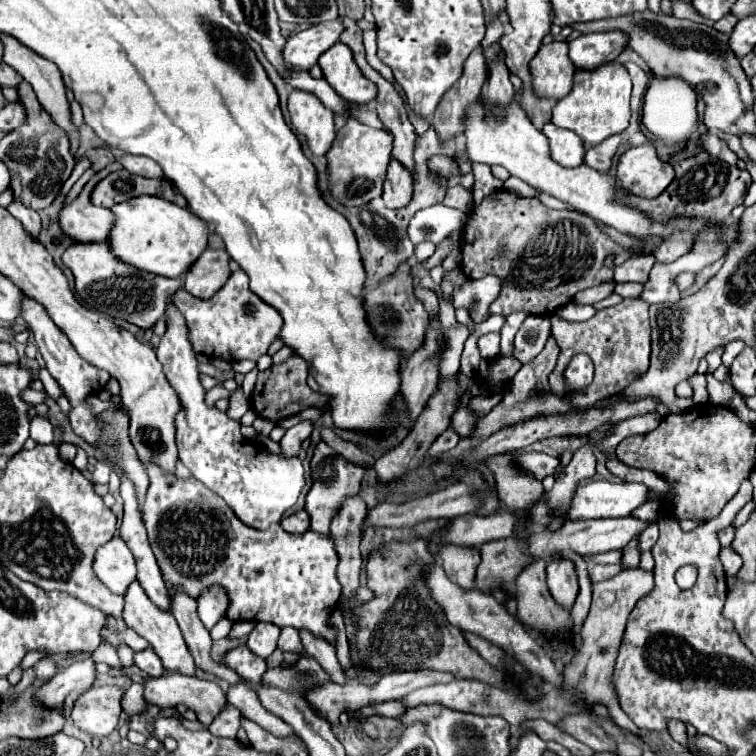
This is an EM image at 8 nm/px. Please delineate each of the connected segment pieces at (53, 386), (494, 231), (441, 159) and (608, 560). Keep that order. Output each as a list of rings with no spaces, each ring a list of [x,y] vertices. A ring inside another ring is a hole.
[[[46,368],[40,370],[39,379],[44,385],[44,390],[54,400],[63,396],[62,389],[58,386],[58,383],[52,378]]]
[[[496,190],[486,196],[482,204],[470,214],[462,234],[462,272],[468,278],[482,278],[492,274],[502,280],[502,290],[490,304],[490,314],[554,314],[556,308],[572,302],[576,292],[612,280],[612,268],[606,268],[604,264],[606,256],[614,256],[614,266],[620,266],[632,254],[620,250],[618,244],[614,244],[604,232],[600,232],[600,228],[596,228],[592,218],[568,210],[550,210],[536,198],[520,198],[508,190]],[[504,244],[506,254],[498,254]]]
[[[442,155],[433,156],[428,162],[429,168],[446,178],[459,175],[458,165],[454,159]]]
[[[606,552],[606,554],[592,554],[584,558],[586,562],[592,564],[620,564],[622,560],[622,552]]]

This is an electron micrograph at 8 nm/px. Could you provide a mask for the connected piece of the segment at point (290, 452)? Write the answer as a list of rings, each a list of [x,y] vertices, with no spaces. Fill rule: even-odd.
[[[300,422],[300,424],[292,426],[290,430],[286,430],[286,434],[280,440],[282,456],[284,458],[298,456],[302,450],[302,442],[310,436],[310,432],[312,432],[312,422]]]

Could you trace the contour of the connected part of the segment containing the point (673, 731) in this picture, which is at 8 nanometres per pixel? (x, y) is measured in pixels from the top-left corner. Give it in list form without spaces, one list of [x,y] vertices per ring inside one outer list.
[[[672,722],[672,724],[668,724],[668,732],[670,732],[670,736],[674,738],[674,742],[678,742],[680,746],[682,746],[682,744],[686,746],[688,734],[686,734],[686,726],[684,726],[682,722]]]

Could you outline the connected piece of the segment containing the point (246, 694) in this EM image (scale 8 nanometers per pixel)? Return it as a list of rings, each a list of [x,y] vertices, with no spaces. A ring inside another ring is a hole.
[[[232,686],[226,694],[228,702],[234,704],[244,718],[256,722],[260,728],[264,728],[266,732],[270,732],[276,738],[288,738],[288,736],[296,736],[296,732],[292,730],[292,726],[288,726],[284,720],[280,720],[278,716],[274,716],[272,712],[268,712],[260,700],[256,698],[256,694],[252,694],[252,690],[248,686]]]

